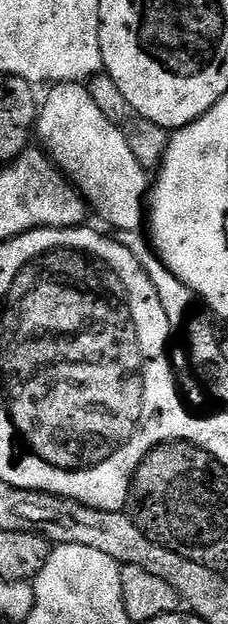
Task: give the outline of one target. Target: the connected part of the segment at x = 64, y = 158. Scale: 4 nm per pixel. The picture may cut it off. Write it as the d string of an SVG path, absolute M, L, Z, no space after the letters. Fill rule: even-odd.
M79 82L76 84L56 84L49 89L50 92L41 101L40 107L38 109L38 119L36 121L36 136L38 136L42 141L40 141L41 147L45 149L51 160L62 169L63 176L82 193L83 200L86 201L87 205L91 209L94 208L98 211L98 216L106 224L111 224L114 230L118 232L136 232L143 227L144 221L148 216L148 180L146 184L146 176L148 176L147 169L140 166L140 162L136 162L135 156L132 155L132 149L129 148L128 142L126 141L126 133L123 131L119 125L114 124L108 118L104 118L104 114L100 110L100 106L96 106L96 102L92 102L92 94L90 93L89 87L85 83Z

